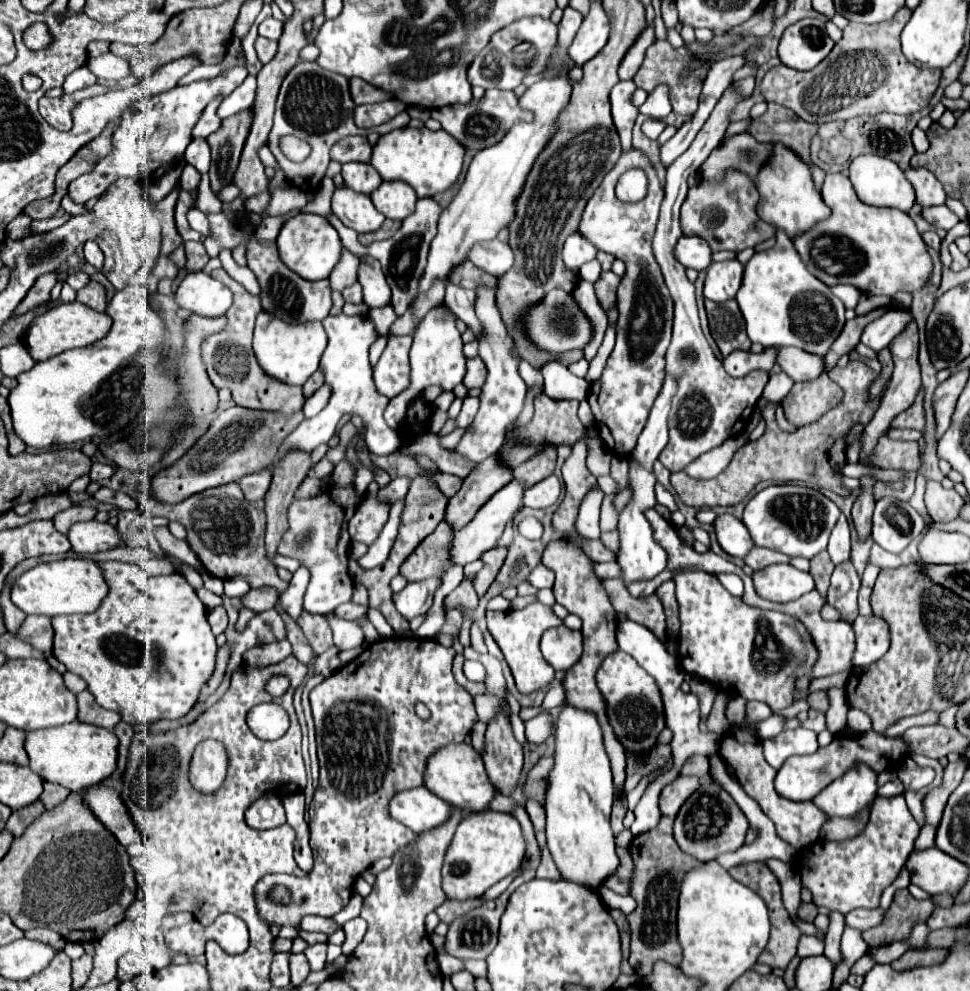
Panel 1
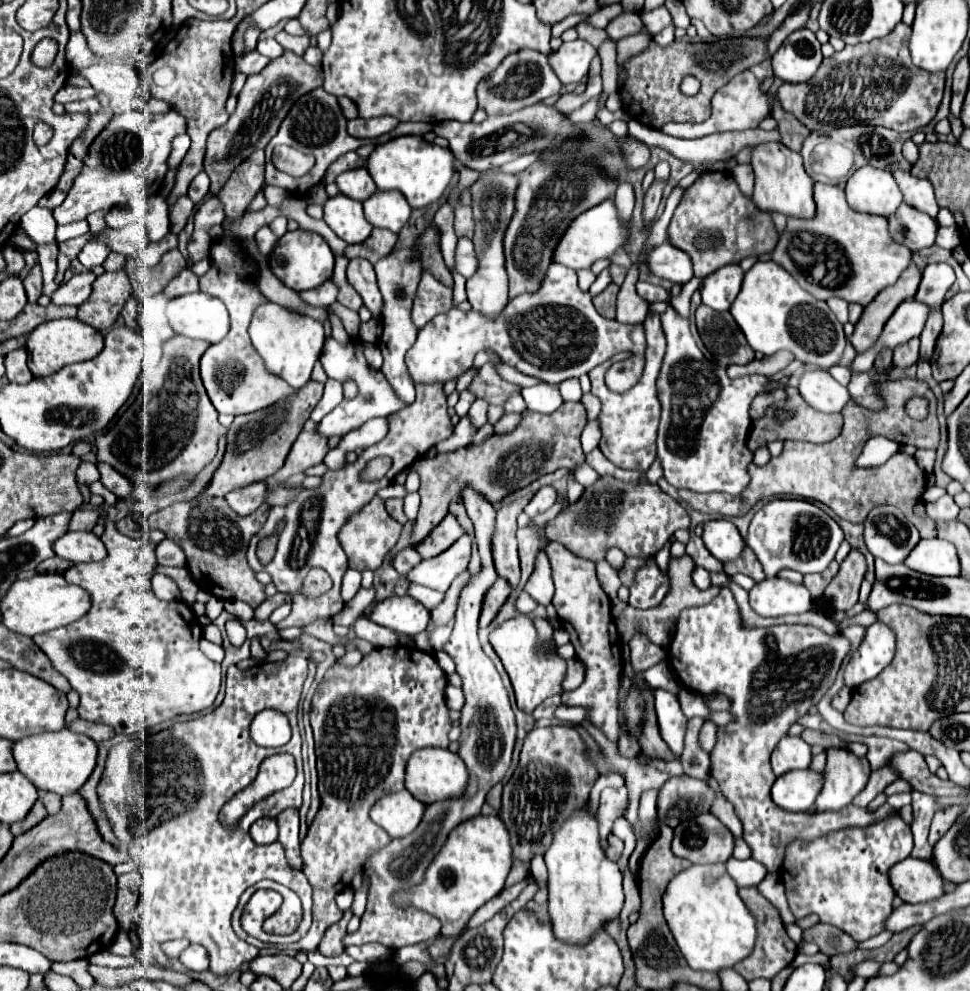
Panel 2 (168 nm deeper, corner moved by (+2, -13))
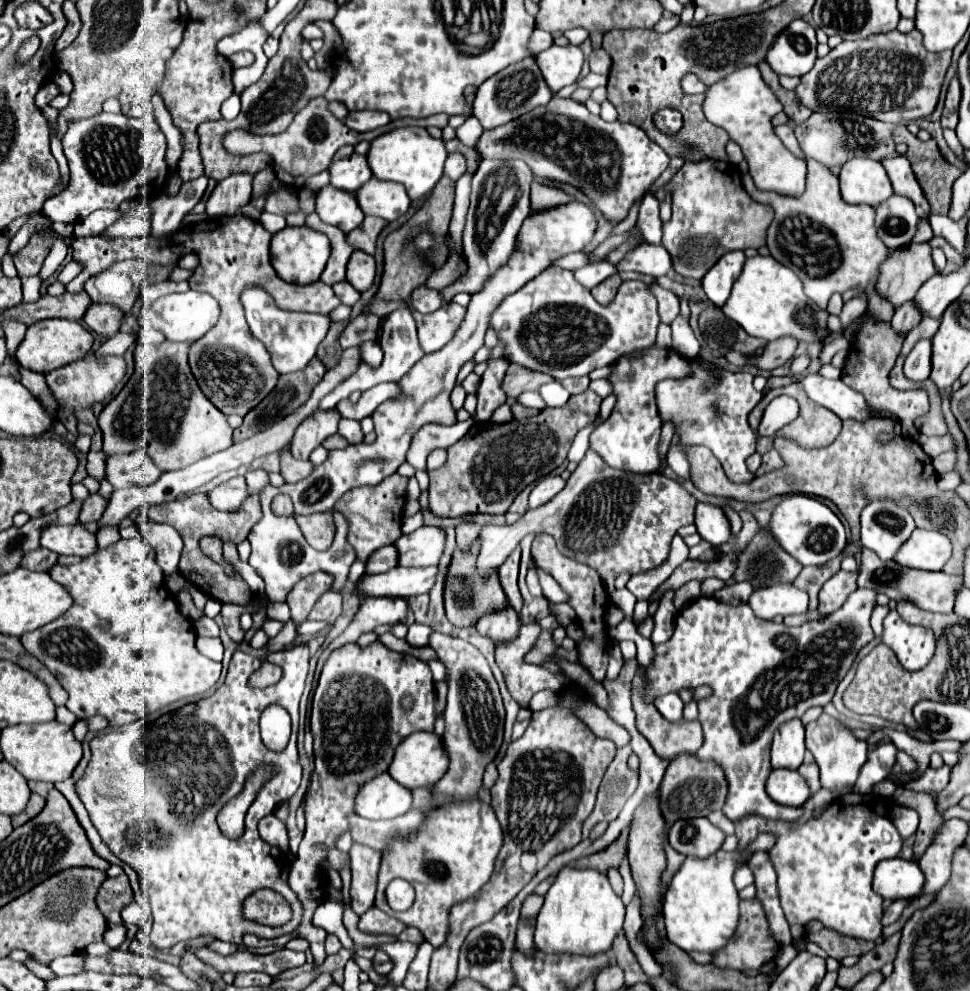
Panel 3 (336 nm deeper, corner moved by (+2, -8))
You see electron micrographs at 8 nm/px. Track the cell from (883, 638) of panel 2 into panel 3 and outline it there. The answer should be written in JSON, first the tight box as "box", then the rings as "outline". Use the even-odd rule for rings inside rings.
{"box":[881,610,935,670],"outline":[[[897,610],[889,612],[883,626],[881,642],[897,654],[903,668],[919,670],[929,664],[929,658],[935,654],[935,634],[929,628],[905,624]]]}

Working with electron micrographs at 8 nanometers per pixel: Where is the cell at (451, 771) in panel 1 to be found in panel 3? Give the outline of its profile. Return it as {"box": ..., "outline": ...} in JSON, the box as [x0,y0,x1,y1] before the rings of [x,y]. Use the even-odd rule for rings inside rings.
{"box":[387,732,447,790],"outline":[[[413,732],[395,748],[395,758],[391,760],[391,768],[387,770],[391,778],[395,778],[401,786],[413,790],[417,786],[431,786],[441,780],[441,776],[447,770],[447,750],[443,746],[443,740],[435,732]]]}

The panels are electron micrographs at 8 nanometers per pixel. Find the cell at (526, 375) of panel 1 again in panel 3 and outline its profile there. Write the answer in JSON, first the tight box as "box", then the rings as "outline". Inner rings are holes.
{"box":[541,382,569,406],"outline":[[[551,382],[541,386],[541,396],[545,398],[547,406],[563,406],[569,400],[569,392],[559,384],[559,382]]]}

